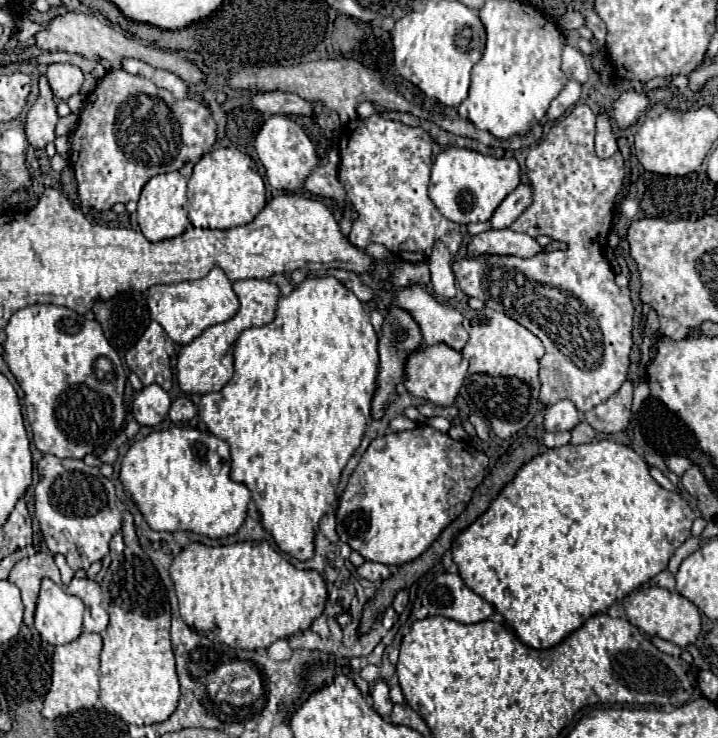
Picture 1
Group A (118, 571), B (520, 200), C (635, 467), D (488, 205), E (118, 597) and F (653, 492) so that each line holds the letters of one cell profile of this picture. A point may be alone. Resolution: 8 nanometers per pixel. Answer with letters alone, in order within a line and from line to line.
A E
B
C F
D

